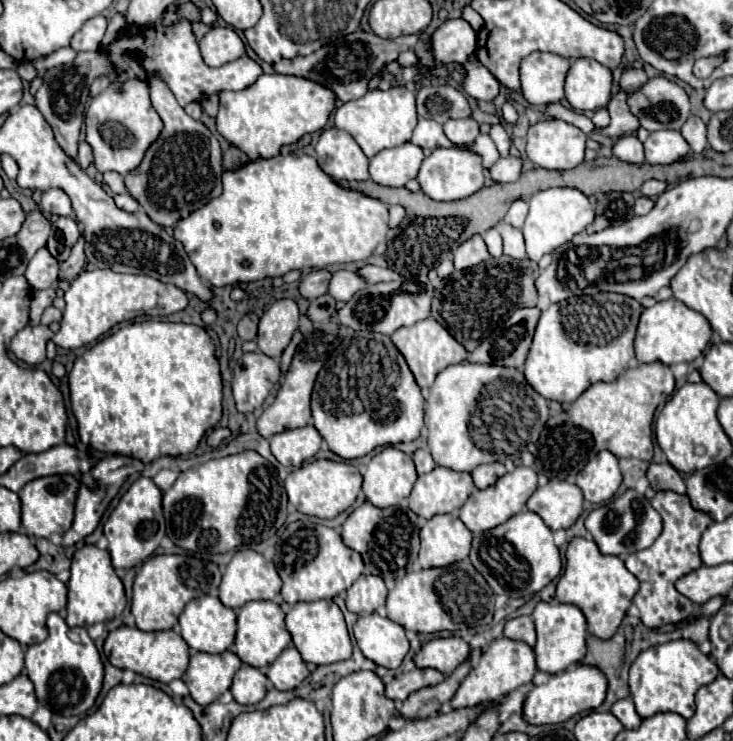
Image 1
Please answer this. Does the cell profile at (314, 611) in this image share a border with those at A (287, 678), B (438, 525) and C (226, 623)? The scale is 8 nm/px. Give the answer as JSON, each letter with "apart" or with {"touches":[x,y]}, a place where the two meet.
{"A":{"touches":[300,654]},"B":"apart","C":"apart"}

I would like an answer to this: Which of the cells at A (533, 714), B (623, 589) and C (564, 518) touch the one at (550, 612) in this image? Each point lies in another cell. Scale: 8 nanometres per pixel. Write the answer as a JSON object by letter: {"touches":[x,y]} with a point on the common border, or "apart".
{"A":{"touches":[566,669]},"B":{"touches":[580,611]},"C":"apart"}

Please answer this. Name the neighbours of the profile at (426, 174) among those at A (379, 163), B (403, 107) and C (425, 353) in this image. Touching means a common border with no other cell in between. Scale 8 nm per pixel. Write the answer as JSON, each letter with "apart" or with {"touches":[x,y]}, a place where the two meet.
{"A":{"touches":[420,166]},"B":"apart","C":"apart"}

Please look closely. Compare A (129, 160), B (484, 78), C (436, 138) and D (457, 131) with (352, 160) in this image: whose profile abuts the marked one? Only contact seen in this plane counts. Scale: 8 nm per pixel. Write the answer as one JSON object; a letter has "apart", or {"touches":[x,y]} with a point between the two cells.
{"A":"apart","B":"apart","C":"apart","D":"apart"}

